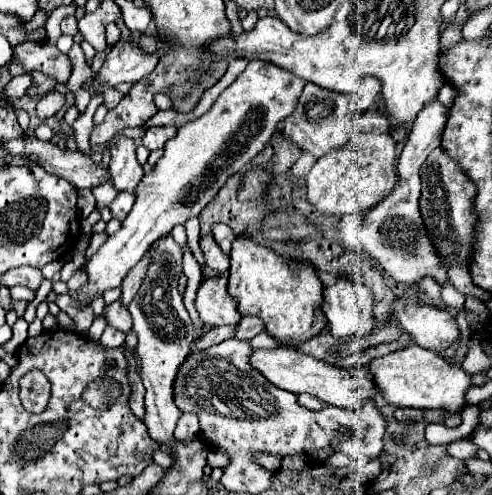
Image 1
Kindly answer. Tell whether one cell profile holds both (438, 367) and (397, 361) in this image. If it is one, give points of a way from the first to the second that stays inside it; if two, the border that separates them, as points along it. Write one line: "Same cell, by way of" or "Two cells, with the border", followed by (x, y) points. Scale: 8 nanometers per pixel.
Same cell, by way of (419, 369)

